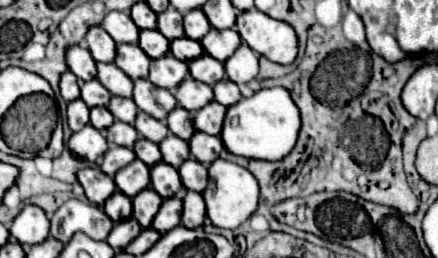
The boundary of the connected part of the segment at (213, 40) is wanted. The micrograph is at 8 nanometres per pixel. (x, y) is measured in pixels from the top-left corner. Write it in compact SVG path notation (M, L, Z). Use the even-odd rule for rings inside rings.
M210 28L208 34L200 40L200 44L204 46L204 52L210 54L212 58L216 58L218 62L226 62L234 50L240 46L240 36L236 30L216 30Z

